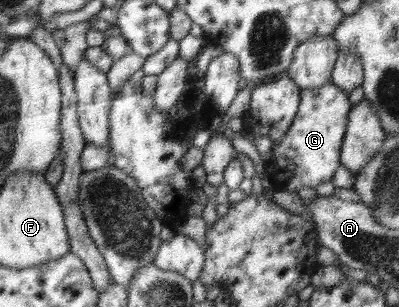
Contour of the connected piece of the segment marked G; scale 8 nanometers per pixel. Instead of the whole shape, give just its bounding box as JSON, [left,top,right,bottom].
[267,83,351,194]

